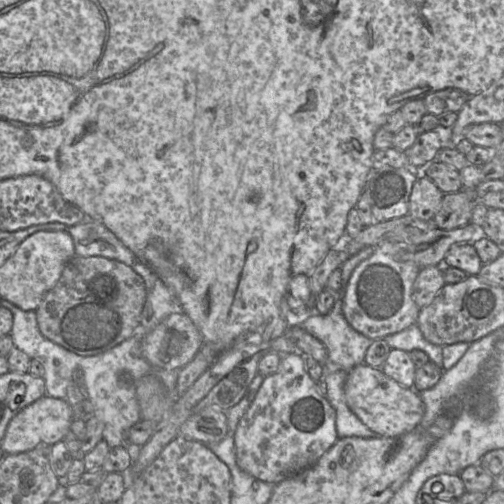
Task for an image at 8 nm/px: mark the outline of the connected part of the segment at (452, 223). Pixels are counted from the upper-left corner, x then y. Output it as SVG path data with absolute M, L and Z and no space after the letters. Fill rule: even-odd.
M465 189L444 194L440 208L432 220L432 225L443 230L463 227L471 222L475 204L469 191Z

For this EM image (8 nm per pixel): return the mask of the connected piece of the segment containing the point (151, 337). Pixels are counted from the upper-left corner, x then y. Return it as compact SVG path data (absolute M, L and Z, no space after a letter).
M175 312L143 336L142 354L154 367L181 370L203 344L202 335L189 316Z

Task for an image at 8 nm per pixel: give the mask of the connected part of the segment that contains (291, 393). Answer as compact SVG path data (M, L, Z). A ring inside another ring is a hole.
M300 353L282 355L277 371L265 378L236 433L236 460L246 473L278 484L313 466L338 440L336 413L319 393Z

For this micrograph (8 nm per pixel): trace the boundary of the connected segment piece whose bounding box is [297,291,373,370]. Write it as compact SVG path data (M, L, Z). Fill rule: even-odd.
M342 291L336 294L336 302L328 314L321 315L313 312L298 318L297 325L325 345L328 361L323 365L326 370L351 370L353 367L364 363L366 351L373 340L357 332L345 319L342 312Z

